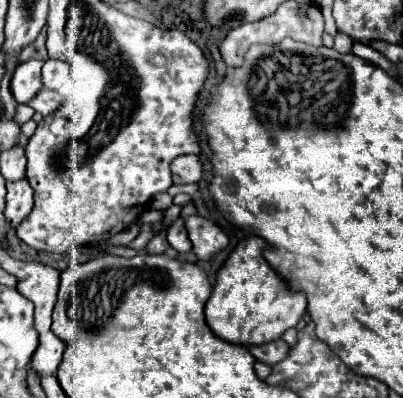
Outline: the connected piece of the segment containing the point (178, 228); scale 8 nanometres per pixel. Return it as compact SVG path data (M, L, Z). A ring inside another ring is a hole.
M178 218L170 228L168 228L168 242L172 248L176 248L178 252L190 252L192 250L192 244L190 240L184 240L188 238L188 232L184 228L184 220ZM186 234L186 236L184 236Z

